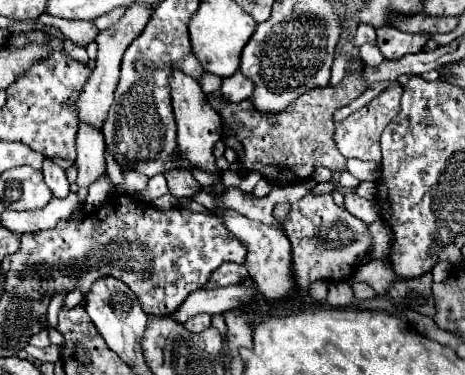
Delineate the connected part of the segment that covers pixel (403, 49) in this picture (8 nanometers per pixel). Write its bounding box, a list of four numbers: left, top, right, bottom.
[376,26,430,60]

